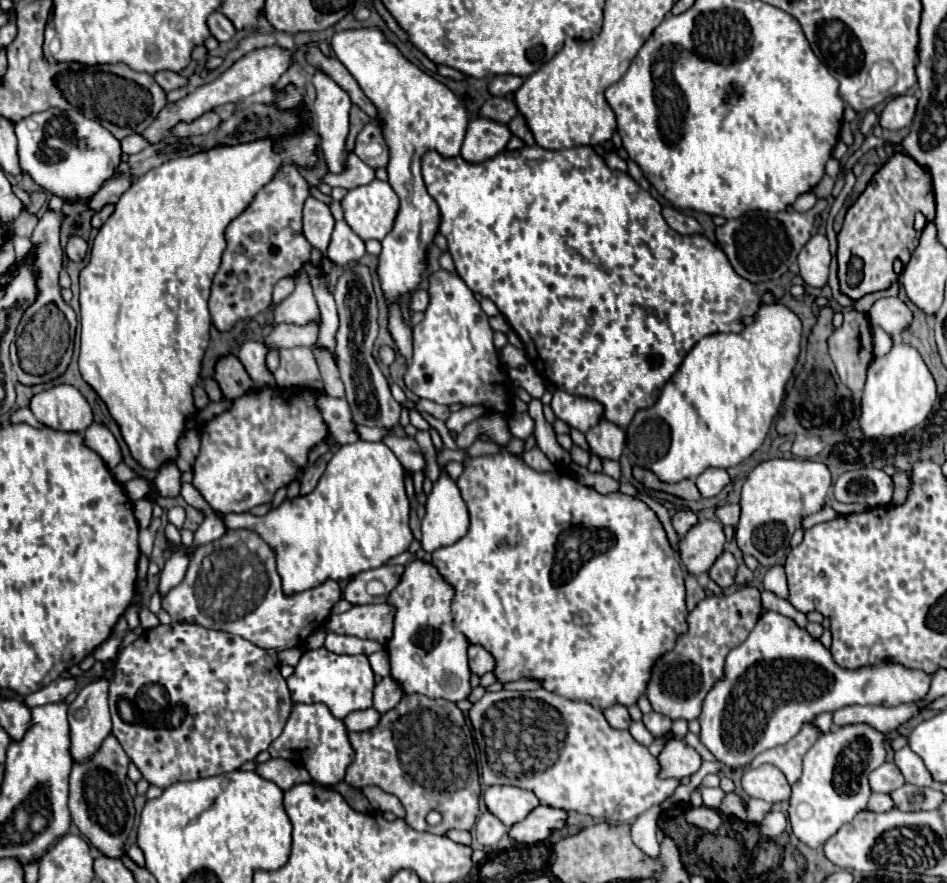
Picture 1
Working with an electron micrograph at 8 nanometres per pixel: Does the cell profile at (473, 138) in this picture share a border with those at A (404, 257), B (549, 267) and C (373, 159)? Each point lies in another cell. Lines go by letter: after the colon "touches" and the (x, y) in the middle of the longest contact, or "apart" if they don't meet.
A: touches (464, 135)
B: touches (480, 161)
C: apart

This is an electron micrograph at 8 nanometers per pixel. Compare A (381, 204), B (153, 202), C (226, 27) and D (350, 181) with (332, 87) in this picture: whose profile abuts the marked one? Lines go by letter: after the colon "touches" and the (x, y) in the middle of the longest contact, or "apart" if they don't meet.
A: apart
B: touches (315, 127)
C: apart
D: touches (342, 168)

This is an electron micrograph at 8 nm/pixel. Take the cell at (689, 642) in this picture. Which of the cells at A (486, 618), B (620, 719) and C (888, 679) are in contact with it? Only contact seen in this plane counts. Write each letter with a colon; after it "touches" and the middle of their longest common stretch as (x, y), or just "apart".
A: touches (667, 651)
B: apart
C: touches (724, 665)

